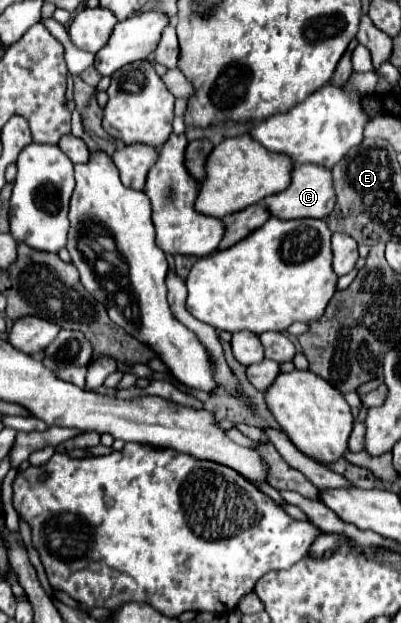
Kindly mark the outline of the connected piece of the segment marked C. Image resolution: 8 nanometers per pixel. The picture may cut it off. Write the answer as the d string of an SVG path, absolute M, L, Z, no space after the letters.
M295 166L291 170L291 184L269 198L263 200L269 214L281 220L293 218L327 218L335 206L335 194L331 186L331 172L321 170L319 166Z

